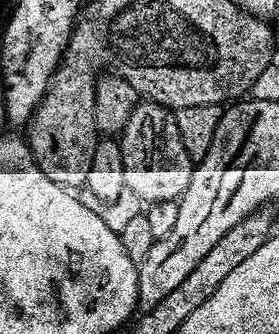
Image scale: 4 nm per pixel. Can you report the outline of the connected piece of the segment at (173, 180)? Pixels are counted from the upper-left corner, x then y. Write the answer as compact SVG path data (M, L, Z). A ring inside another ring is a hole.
M150 99L140 100L129 115L123 132L118 138L121 147L121 163L124 164L125 188L144 204L155 204L180 199L189 180L194 164L185 143L181 143L181 131L177 131L174 112Z

